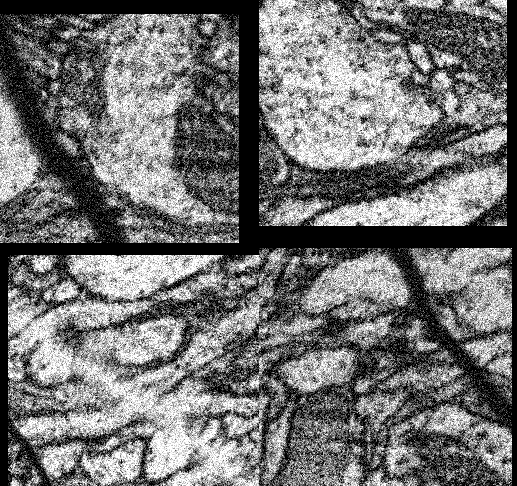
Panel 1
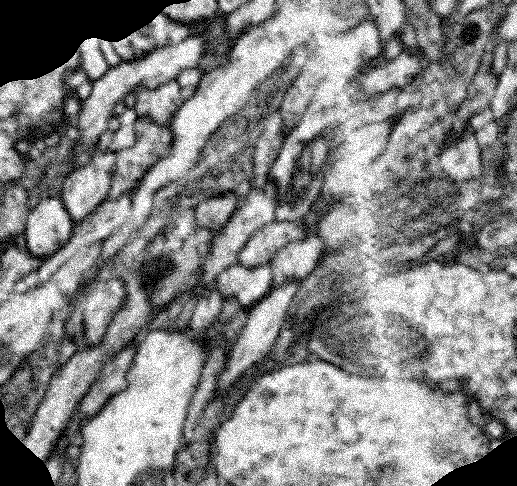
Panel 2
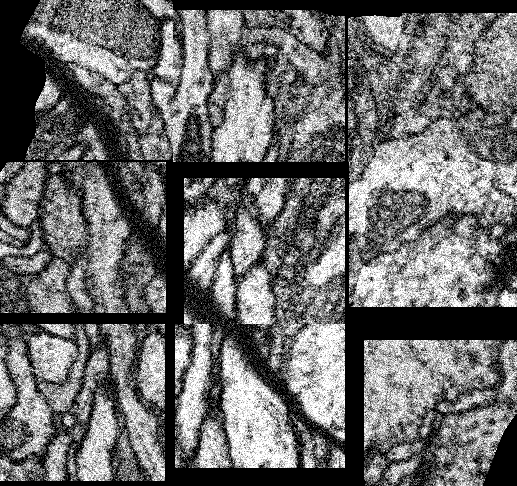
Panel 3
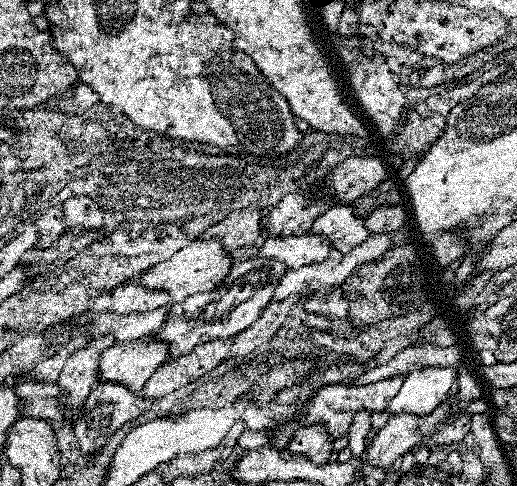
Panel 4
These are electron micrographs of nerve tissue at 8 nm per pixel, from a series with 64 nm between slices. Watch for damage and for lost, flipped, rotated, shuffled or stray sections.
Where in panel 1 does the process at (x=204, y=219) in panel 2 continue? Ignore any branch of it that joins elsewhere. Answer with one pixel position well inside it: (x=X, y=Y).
(x=14, y=370)

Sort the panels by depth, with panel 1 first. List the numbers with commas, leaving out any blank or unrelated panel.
1, 3, 2, 4

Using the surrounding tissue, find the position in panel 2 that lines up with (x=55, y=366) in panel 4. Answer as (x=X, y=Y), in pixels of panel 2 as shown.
(x=411, y=22)

